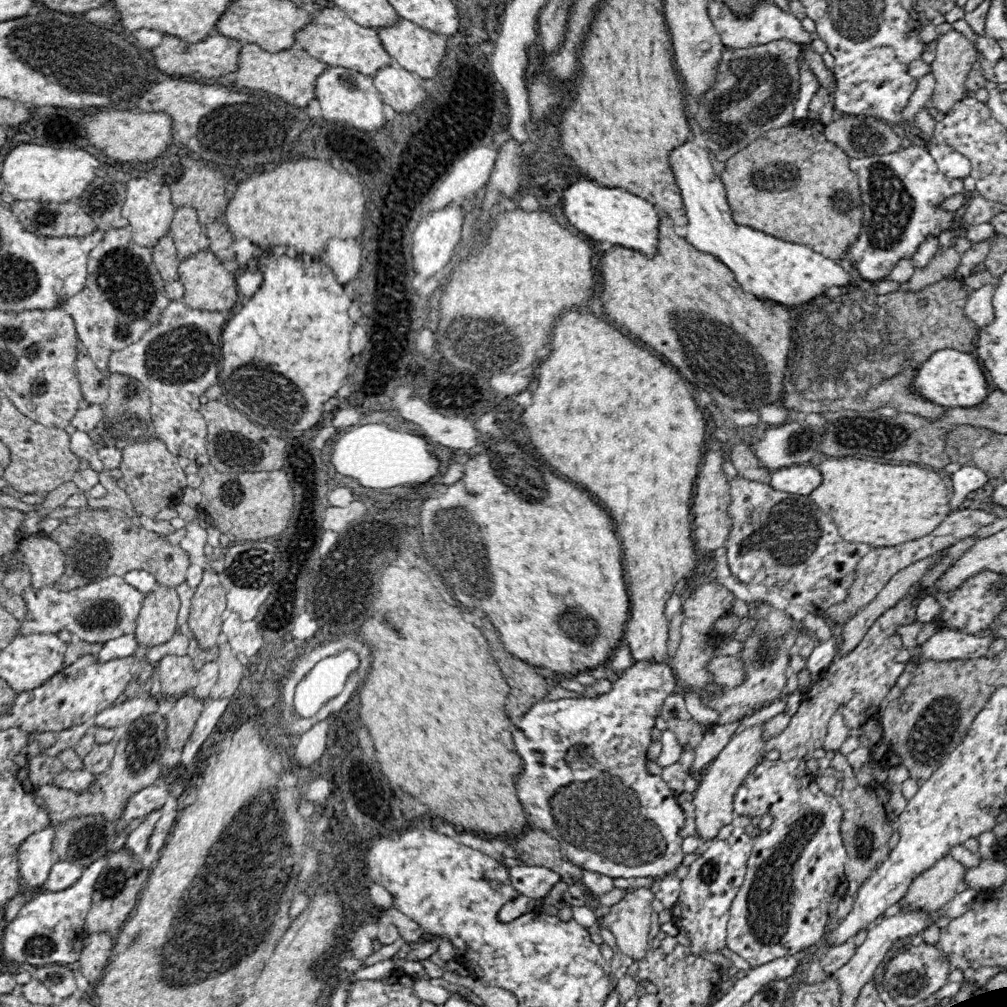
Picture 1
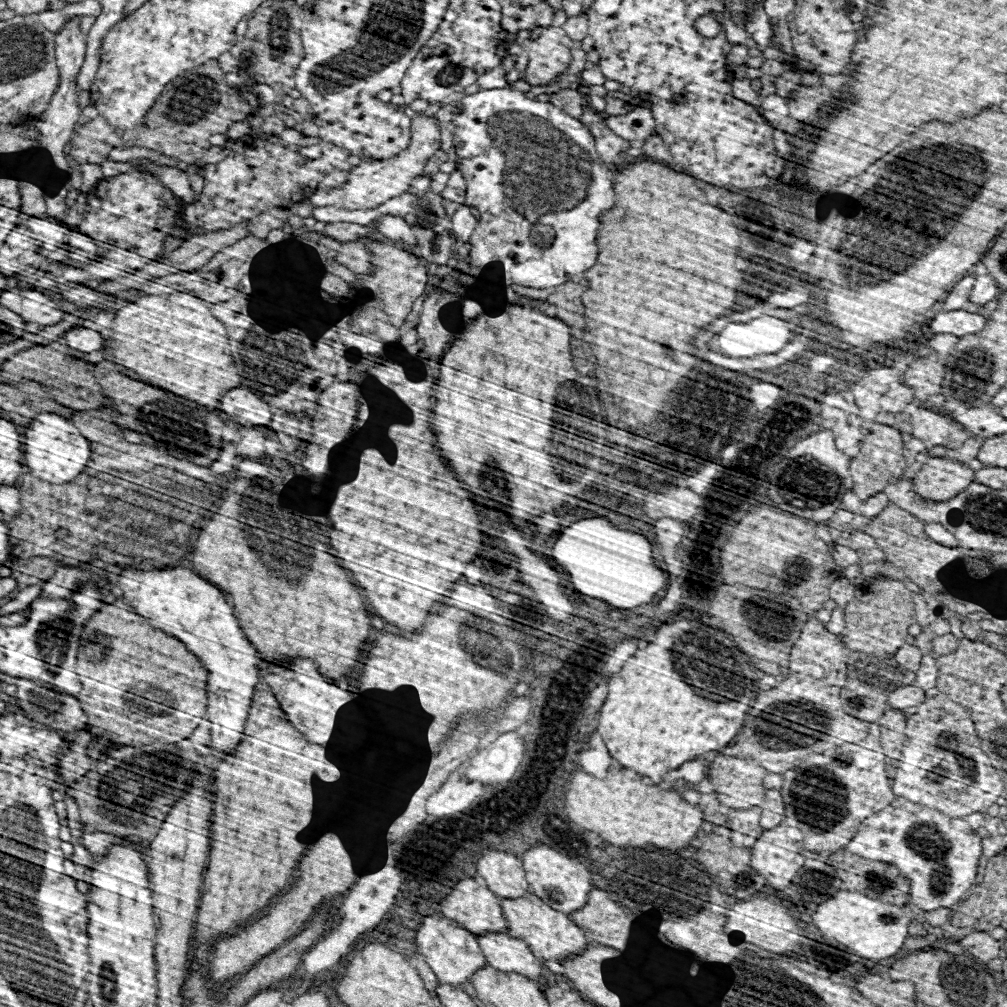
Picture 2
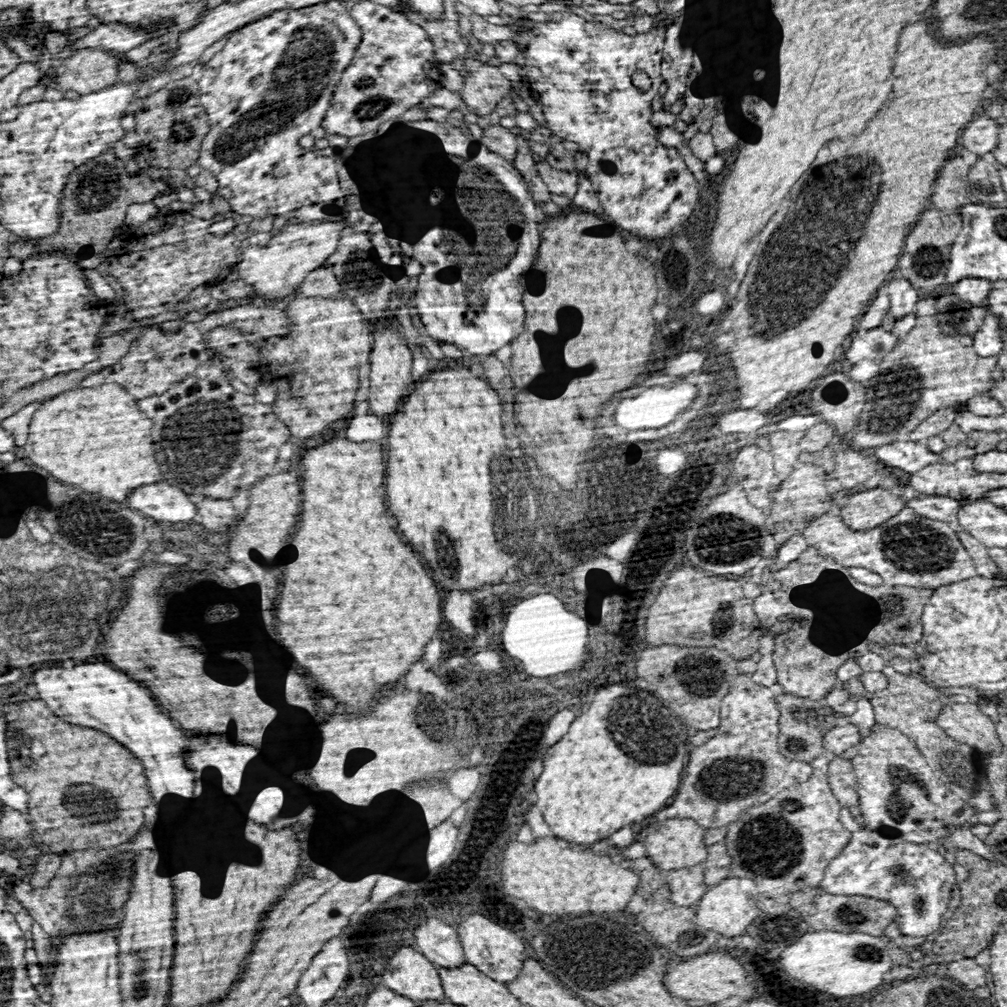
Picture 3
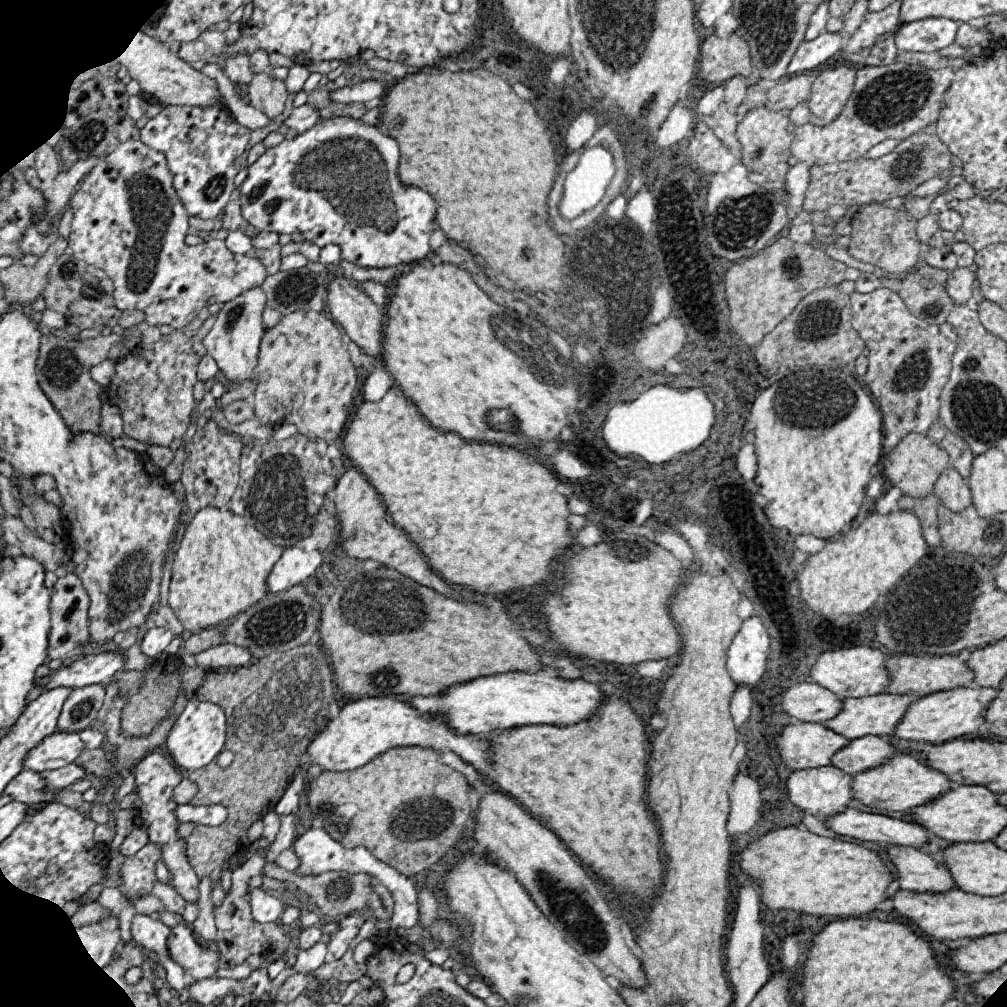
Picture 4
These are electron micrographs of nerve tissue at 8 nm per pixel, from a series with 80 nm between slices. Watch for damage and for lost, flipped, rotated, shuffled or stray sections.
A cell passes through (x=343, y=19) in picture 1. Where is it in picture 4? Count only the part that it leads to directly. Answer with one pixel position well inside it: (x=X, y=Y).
(x=880, y=714)

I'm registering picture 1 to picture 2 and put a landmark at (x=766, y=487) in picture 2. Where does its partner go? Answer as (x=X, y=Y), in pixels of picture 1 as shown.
(x=281, y=552)

